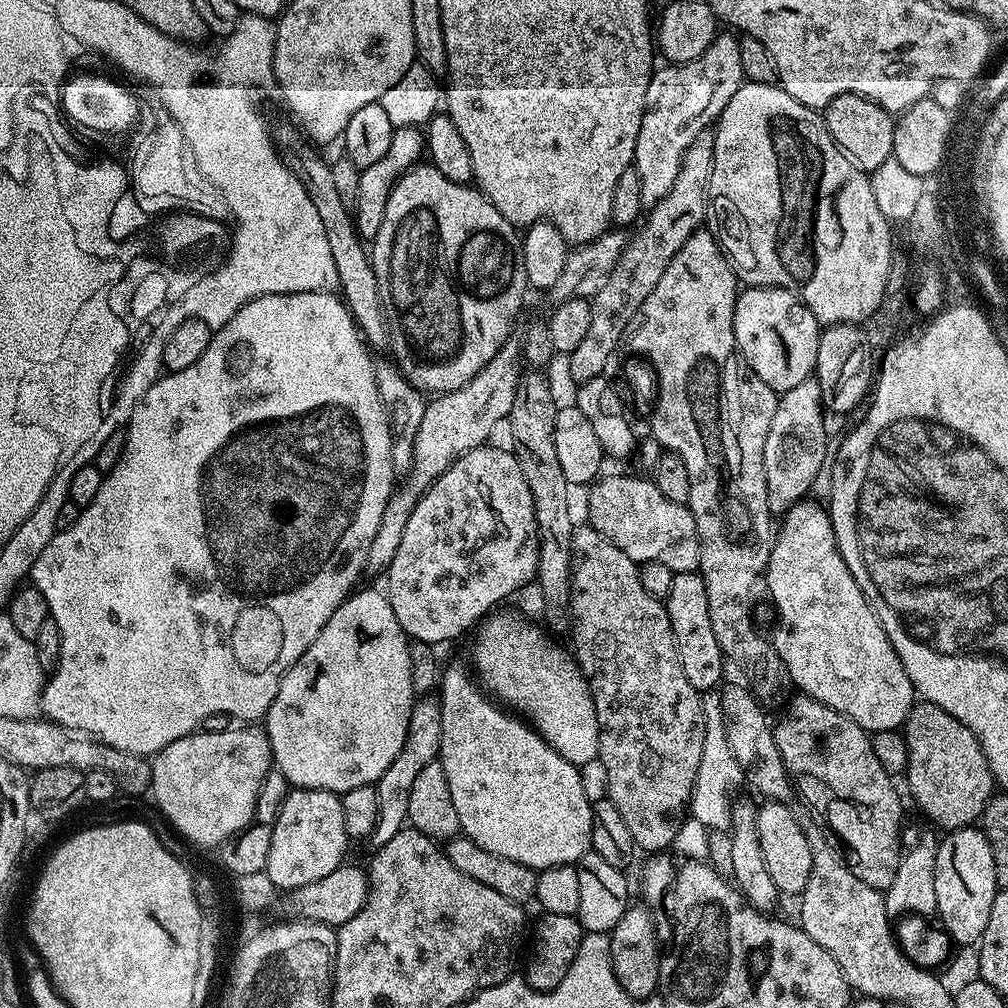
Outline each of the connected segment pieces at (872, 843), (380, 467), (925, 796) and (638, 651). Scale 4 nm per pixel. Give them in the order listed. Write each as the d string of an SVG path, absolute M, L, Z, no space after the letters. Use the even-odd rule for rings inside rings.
M796 694L789 702L784 717L775 721L774 731L782 762L789 776L794 778L799 799L804 799L813 808L809 809L846 849L848 867L852 872L858 874L858 878L862 878L862 882L866 882L871 888L887 889L894 880L901 860L900 819L904 816L904 808L900 805L900 796L896 793L879 754L872 749L873 737L848 716L843 716L838 710L803 694Z
M325 290L322 292L295 292L294 294L270 294L257 300L244 304L226 322L226 326L215 329L212 333L210 346L206 346L206 354L194 362L194 366L186 366L186 370L168 372L161 375L155 384L151 384L143 400L136 405L136 411L126 424L128 437L126 446L122 450L122 458L118 458L118 466L105 475L102 487L98 489L94 502L90 506L81 508L78 522L70 526L65 532L57 531L56 535L47 541L44 549L36 552L36 561L30 571L31 587L36 588L46 598L48 603L48 615L55 620L60 631L60 661L54 671L47 677L42 701L42 712L55 724L61 724L67 728L82 730L87 736L93 736L104 744L114 746L123 752L129 752L135 756L151 758L160 752L170 742L178 738L188 736L201 727L203 720L211 716L233 716L236 722L260 722L265 719L278 694L280 680L302 658L302 654L322 634L322 626L330 622L330 614L338 610L338 606L352 595L357 587L356 579L365 575L368 555L370 554L370 542L374 542L374 536L378 534L378 528L382 522L382 514L386 514L388 499L394 491L394 477L392 475L392 425L388 422L388 409L385 408L382 398L378 394L378 382L376 381L376 365L374 356L370 351L361 331L356 326L356 320L350 314L348 305L335 291Z
M927 702L913 704L902 735L908 747L908 788L917 806L943 830L975 825L994 795L992 771L978 738L958 718Z
M584 522L582 526L572 529L572 598L570 601L571 627L570 637L576 643L574 647L574 659L584 672L588 680L588 689L594 698L594 710L598 714L598 726L600 727L600 755L599 760L606 766L606 778L608 779L607 799L618 806L622 818L626 822L626 830L630 830L632 841L637 849L648 851L648 854L660 854L671 849L675 842L675 835L679 826L686 819L686 813L690 808L692 792L695 790L696 775L699 762L702 760L704 714L701 704L701 693L694 686L690 686L690 678L686 678L686 670L682 670L682 662L678 654L678 646L674 638L674 630L670 626L668 609L665 601L657 596L646 594L646 586L642 586L640 569L635 560L630 559L625 552L618 550L614 542L610 542L599 530L591 524Z

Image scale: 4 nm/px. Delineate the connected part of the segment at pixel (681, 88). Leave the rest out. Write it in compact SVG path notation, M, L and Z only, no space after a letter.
M724 30L716 35L712 45L698 58L685 64L668 64L663 66L664 68L657 67L653 71L646 90L646 106L642 114L642 126L638 130L634 161L634 166L638 170L638 178L642 178L644 205L657 204L662 198L666 198L666 194L670 194L670 186L674 186L674 178L678 178L678 168L682 166L682 154L686 154L686 150L694 142L694 138L698 138L698 134L702 134L715 125L726 102L730 102L730 98L734 98L736 91L746 83L739 49L739 39L731 31Z

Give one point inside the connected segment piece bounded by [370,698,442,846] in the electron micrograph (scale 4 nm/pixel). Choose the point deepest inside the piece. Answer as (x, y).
(424, 735)

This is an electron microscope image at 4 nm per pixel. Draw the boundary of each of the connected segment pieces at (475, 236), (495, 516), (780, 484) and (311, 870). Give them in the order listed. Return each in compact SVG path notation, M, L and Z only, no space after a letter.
M417 162L411 168L401 172L396 184L390 190L386 202L386 214L382 218L382 226L378 226L376 239L370 244L370 259L374 266L374 274L378 278L378 290L382 294L384 309L388 315L390 329L390 348L396 351L395 363L408 381L416 388L428 394L453 392L470 382L498 354L498 350L513 335L512 323L524 304L524 291L530 285L526 278L526 262L524 261L524 241L517 225L511 224L492 203L484 197L483 192L475 186L450 182L431 162Z
M481 446L472 448L464 456L460 456L441 474L429 488L420 495L420 500L410 514L410 522L406 522L406 534L402 534L402 543L398 545L398 554L394 554L394 562L390 562L386 573L388 588L386 595L390 606L394 606L394 618L402 626L402 630L413 641L421 640L433 646L441 646L447 640L456 640L463 632L474 627L495 604L503 602L507 596L515 597L520 589L535 581L536 567L540 557L540 529L536 526L534 502L530 494L530 486L526 486L526 478L522 474L519 459L511 451L504 448Z
M815 378L803 380L777 399L774 422L770 422L764 447L768 505L774 514L783 514L799 504L813 489L819 470L826 466L830 448L828 452L824 416L821 386Z
M293 787L282 802L282 810L278 810L278 818L274 822L274 838L270 838L270 858L266 871L278 890L301 888L310 882L318 882L318 878L326 878L326 874L345 863L344 851L348 847L350 841L346 834L346 818L342 818L340 796L326 790Z

